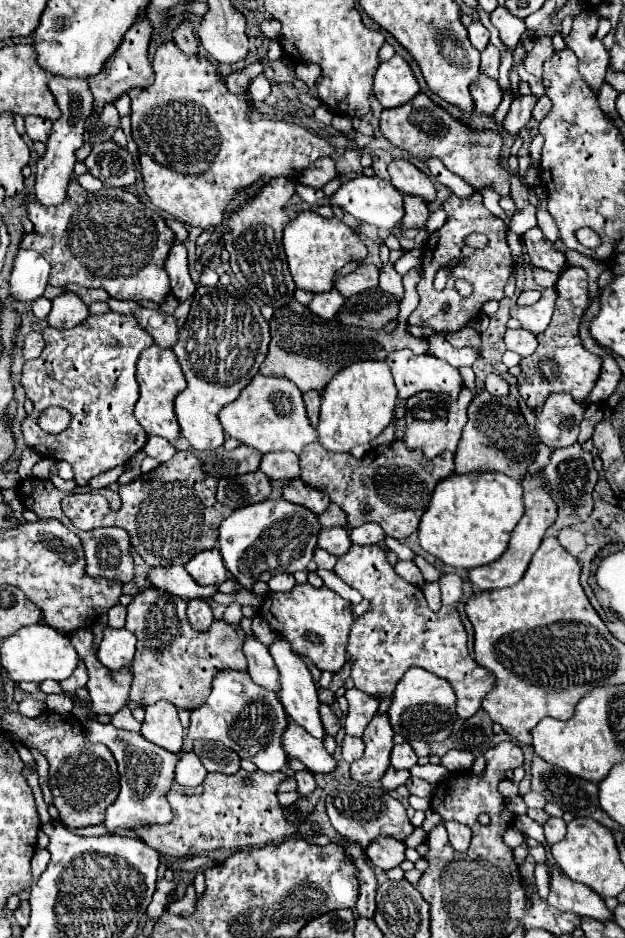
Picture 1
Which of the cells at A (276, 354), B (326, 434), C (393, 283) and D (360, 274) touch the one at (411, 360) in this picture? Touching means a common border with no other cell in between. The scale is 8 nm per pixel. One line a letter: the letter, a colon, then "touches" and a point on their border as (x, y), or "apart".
A: touches (408, 349)
B: touches (393, 379)
C: apart
D: apart

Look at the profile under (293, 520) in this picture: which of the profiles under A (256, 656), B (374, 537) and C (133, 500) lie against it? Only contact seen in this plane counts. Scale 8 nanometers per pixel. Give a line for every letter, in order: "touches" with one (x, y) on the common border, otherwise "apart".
A: apart
B: apart
C: touches (219, 525)

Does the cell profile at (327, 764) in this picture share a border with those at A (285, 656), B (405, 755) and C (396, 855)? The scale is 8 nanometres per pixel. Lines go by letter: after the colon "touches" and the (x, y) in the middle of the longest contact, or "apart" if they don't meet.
A: touches (305, 729)
B: apart
C: apart

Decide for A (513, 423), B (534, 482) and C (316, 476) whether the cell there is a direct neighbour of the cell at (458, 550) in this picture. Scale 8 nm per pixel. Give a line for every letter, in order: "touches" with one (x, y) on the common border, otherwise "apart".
A: touches (488, 470)
B: touches (511, 533)
C: touches (430, 499)

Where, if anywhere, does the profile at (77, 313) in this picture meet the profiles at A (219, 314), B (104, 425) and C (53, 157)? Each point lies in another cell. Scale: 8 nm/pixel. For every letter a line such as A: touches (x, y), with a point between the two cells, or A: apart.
A: apart
B: touches (68, 328)
C: apart

